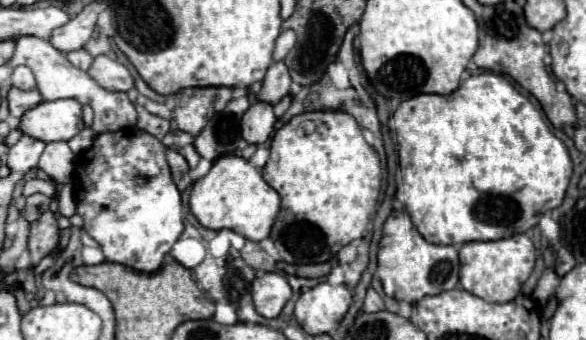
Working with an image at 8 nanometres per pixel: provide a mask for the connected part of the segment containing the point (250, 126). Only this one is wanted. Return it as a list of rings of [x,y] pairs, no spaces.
[[[256,101],[248,107],[248,111],[242,117],[242,137],[248,143],[260,145],[266,143],[276,123],[274,107],[264,101]]]

